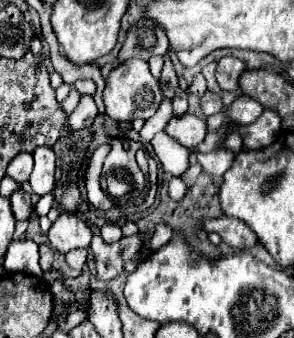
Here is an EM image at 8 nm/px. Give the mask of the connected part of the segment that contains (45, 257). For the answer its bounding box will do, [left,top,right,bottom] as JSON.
[40,245,54,271]

